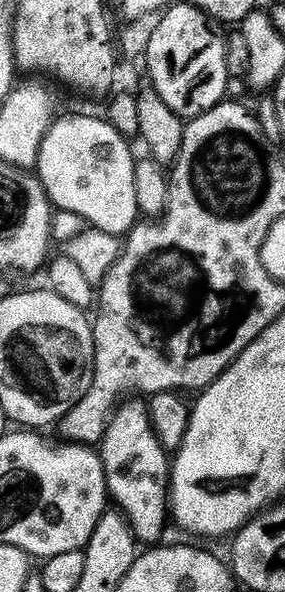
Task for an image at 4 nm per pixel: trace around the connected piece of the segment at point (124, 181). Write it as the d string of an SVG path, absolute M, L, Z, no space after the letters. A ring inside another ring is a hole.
M81 113L56 116L40 142L35 174L54 208L59 207L63 211L83 217L86 224L101 232L121 237L128 234L139 217L134 183L136 158L128 145L128 138L106 118L99 117Z

